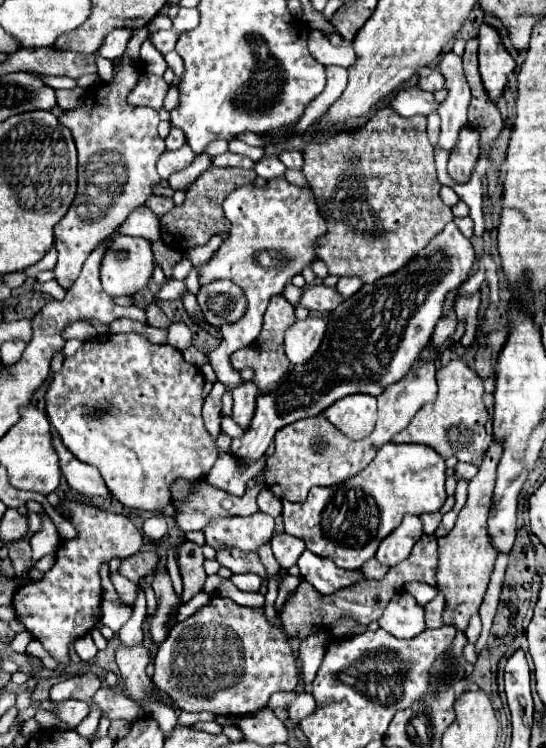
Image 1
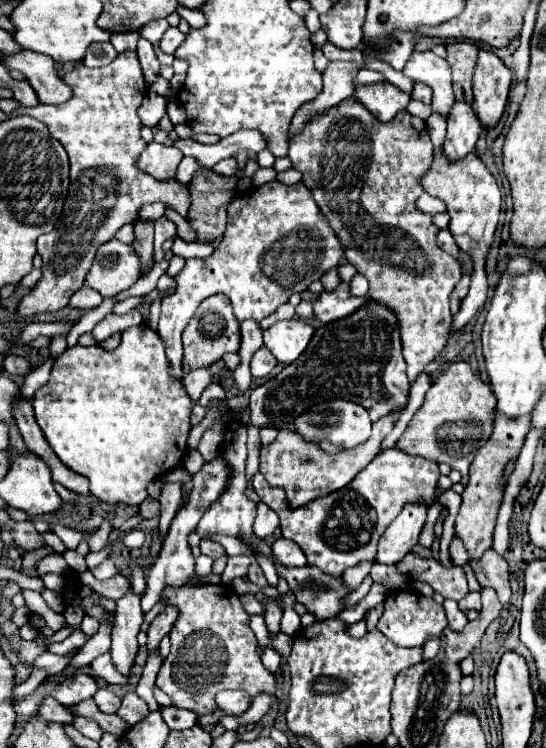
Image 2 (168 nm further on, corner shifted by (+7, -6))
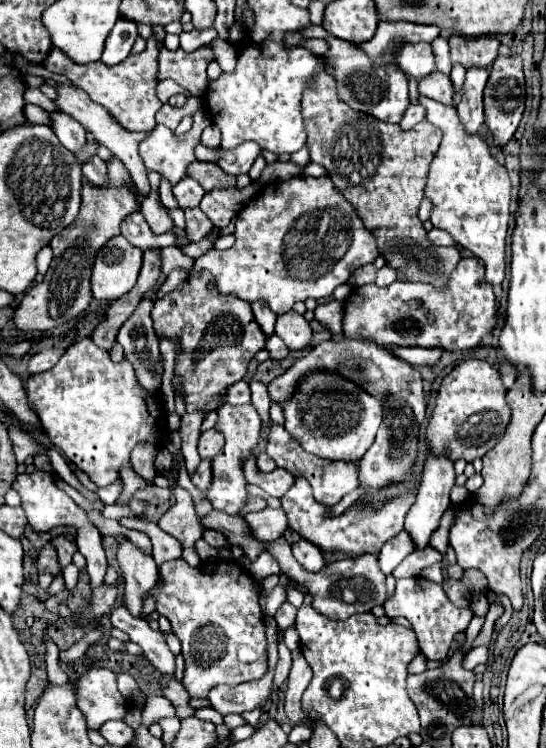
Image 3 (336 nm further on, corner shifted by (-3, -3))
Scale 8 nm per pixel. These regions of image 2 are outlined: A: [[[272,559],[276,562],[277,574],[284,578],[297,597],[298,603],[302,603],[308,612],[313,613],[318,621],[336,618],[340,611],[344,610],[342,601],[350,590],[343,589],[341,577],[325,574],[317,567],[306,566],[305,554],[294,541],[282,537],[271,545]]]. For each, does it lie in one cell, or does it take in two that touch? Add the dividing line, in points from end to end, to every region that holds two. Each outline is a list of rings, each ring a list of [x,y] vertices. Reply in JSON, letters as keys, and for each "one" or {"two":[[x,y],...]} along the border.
{"A":{"two":[[276,564],[278,563],[287,568],[305,566]]}}

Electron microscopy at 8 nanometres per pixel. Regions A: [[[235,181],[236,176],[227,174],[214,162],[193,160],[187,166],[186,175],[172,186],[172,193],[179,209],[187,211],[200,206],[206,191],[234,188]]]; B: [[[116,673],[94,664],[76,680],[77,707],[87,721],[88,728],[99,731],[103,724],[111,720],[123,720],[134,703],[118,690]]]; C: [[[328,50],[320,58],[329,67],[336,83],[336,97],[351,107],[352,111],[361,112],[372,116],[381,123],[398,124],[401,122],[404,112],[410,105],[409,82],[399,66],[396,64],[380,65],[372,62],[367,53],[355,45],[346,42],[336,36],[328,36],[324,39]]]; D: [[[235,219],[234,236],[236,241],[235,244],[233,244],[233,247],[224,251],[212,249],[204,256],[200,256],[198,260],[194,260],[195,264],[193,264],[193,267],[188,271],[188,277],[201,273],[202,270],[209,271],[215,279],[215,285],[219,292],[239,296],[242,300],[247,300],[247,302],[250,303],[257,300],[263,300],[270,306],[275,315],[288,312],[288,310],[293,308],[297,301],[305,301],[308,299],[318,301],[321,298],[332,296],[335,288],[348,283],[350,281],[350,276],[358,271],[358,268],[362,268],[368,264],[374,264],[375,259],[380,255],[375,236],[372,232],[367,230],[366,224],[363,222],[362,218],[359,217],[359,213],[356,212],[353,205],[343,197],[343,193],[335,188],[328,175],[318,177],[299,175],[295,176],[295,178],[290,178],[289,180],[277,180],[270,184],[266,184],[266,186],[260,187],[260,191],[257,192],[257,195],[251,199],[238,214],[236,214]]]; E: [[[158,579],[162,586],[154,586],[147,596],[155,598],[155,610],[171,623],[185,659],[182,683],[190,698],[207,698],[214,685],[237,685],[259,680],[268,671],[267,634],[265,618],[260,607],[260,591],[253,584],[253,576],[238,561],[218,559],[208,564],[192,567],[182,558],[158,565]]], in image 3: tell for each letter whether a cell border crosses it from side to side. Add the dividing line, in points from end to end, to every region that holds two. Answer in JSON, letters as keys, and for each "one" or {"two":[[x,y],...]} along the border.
{"A":{"two":[[185,175],[194,179],[206,190]]},"B":"one","C":"one","D":"one","E":"one"}

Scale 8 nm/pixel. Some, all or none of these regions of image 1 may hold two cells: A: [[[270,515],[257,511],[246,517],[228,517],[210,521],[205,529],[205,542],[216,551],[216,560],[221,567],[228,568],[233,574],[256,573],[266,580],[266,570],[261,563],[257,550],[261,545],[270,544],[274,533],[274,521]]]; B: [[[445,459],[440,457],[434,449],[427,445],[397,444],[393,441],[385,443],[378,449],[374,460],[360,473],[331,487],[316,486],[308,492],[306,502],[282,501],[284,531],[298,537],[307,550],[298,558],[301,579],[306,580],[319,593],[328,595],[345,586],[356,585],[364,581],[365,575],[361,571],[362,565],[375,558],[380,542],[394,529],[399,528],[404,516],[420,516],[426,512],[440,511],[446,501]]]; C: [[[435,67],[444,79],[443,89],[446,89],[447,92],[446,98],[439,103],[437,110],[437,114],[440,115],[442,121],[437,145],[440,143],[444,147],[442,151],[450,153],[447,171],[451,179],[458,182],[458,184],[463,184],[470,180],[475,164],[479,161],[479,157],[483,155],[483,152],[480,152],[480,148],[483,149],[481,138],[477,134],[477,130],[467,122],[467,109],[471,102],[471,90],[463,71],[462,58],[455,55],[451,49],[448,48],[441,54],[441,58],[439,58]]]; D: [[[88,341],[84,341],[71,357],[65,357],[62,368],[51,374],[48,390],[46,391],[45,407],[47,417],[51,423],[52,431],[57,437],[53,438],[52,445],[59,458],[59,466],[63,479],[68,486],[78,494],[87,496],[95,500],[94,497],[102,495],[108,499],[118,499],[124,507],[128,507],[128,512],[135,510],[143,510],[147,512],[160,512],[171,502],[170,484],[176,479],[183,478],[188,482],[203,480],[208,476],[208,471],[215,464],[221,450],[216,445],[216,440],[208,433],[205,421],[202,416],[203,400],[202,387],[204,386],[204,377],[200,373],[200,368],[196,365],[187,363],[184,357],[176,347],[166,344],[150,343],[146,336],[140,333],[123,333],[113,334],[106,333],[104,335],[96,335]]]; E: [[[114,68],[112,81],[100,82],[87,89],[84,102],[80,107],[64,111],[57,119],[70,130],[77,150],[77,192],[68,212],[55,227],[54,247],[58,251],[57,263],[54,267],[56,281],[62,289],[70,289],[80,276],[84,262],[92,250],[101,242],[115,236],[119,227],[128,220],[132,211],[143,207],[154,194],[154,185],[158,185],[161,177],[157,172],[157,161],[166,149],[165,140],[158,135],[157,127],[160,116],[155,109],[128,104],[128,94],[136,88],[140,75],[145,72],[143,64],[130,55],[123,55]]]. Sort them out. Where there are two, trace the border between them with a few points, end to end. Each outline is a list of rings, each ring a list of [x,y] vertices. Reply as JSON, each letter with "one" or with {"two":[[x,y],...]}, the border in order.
{"A":{"two":[[214,549],[219,547],[236,547],[244,551],[256,551]]},"B":{"two":[[307,550],[314,552],[318,556],[327,557],[342,568],[358,568],[360,570]]},"C":{"two":[[467,122],[459,131],[455,145],[448,151]]},"D":{"two":[[57,437],[79,460],[91,464],[99,471],[109,496]]},"E":"one"}

